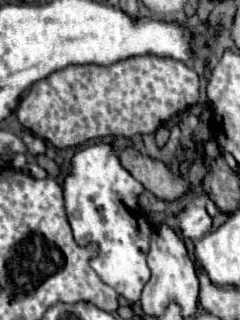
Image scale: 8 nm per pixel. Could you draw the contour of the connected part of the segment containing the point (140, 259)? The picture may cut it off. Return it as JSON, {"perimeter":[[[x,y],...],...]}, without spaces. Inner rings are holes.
{"perimeter":[[[91,145],[75,153],[73,157],[73,171],[63,183],[63,195],[65,195],[65,209],[69,217],[69,225],[73,229],[73,237],[81,247],[87,247],[95,243],[99,247],[97,255],[89,261],[91,267],[97,271],[97,275],[109,283],[119,295],[123,295],[131,303],[141,301],[141,291],[145,283],[149,281],[149,267],[147,267],[147,251],[149,251],[149,223],[147,219],[141,219],[137,213],[137,195],[143,191],[143,185],[131,177],[129,171],[125,171],[117,159],[117,155],[111,151],[109,145]]]}

